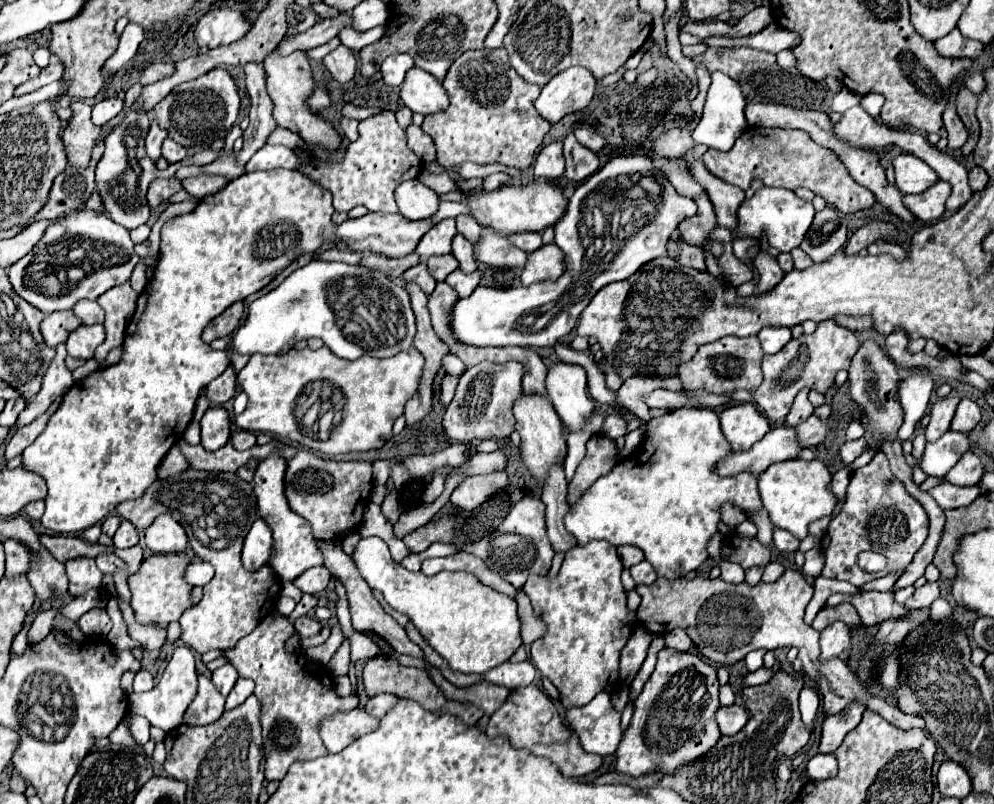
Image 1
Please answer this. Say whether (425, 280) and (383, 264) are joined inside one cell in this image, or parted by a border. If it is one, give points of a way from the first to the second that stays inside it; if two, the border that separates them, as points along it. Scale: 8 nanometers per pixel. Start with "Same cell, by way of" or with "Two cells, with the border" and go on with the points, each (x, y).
Two cells, with the border (400, 279), (403, 275), (403, 272), (407, 271), (407, 268), (411, 268), (411, 266), (418, 264), (420, 261)

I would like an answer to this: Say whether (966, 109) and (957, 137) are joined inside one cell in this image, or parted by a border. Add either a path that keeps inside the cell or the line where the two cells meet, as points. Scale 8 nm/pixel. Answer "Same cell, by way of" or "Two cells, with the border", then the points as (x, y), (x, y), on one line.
Two cells, with the border (954, 102), (957, 114), (959, 114), (965, 128), (968, 130), (968, 140), (960, 149)

